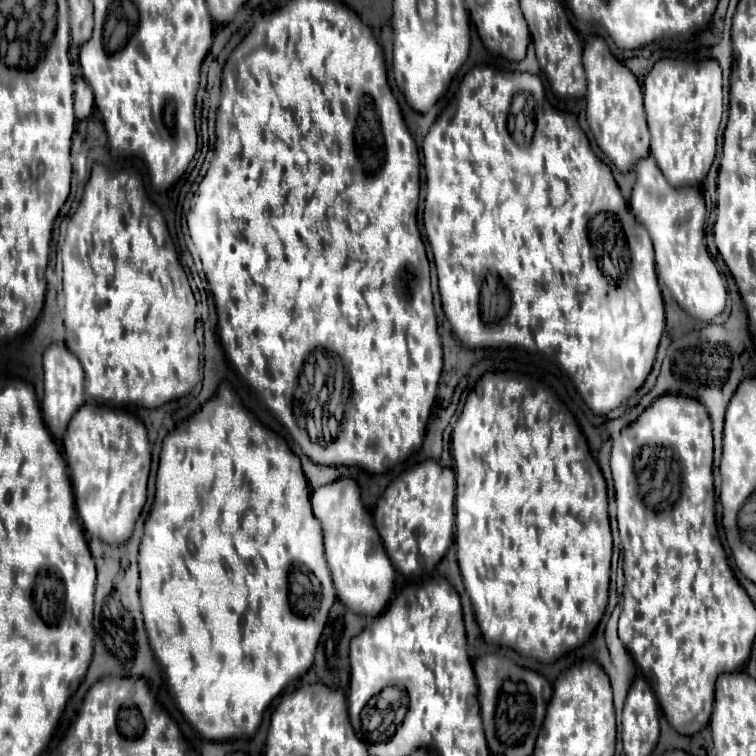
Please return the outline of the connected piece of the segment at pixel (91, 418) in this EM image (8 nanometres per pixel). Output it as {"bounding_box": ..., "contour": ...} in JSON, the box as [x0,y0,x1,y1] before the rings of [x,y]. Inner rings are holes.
{"bounding_box":[64,404,150,546],"contour":[[[84,404],[68,424],[64,452],[76,512],[84,530],[110,546],[126,544],[146,504],[146,482],[150,474],[150,444],[142,422],[128,412]]]}

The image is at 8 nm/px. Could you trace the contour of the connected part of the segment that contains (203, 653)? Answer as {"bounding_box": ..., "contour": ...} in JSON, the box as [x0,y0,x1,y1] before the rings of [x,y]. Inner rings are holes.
{"bounding_box":[140,382,336,742],"contour":[[[224,382],[220,390],[216,392],[214,398],[210,398],[194,416],[190,416],[186,422],[180,424],[178,430],[172,430],[164,438],[162,454],[160,454],[160,466],[158,466],[158,478],[156,478],[156,498],[152,504],[152,510],[144,522],[144,536],[140,544],[140,604],[142,604],[142,616],[144,616],[144,626],[148,632],[148,642],[150,648],[156,656],[156,660],[162,664],[168,690],[174,696],[180,712],[184,718],[196,728],[196,732],[210,740],[210,742],[228,742],[228,740],[238,740],[238,738],[252,738],[254,732],[258,730],[262,722],[264,710],[270,706],[270,702],[284,692],[284,688],[302,678],[314,664],[314,652],[318,646],[318,640],[322,636],[324,624],[328,620],[328,612],[336,600],[336,590],[332,584],[332,576],[328,570],[328,562],[324,558],[324,544],[322,544],[322,526],[312,514],[310,506],[310,492],[308,492],[308,482],[304,478],[304,472],[300,468],[300,460],[288,444],[266,430],[262,424],[258,424],[240,404],[238,396],[234,394],[232,386]],[[192,540],[196,546],[196,552],[190,554],[186,548],[186,542]],[[300,564],[304,570],[314,574],[320,580],[322,586],[322,602],[320,608],[314,614],[308,616],[298,616],[292,612],[288,604],[288,572],[290,566]]]}

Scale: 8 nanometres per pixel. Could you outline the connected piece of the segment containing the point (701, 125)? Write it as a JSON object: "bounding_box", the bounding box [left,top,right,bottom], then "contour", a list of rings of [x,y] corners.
{"bounding_box":[644,60,722,186],"contour":[[[660,60],[644,82],[644,110],[650,130],[650,154],[674,186],[702,186],[714,156],[722,118],[722,70],[716,60],[698,64]]]}

